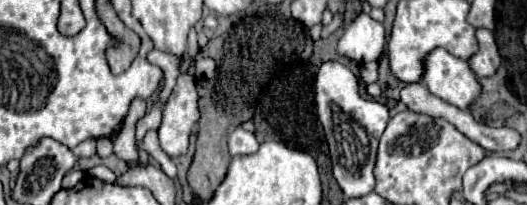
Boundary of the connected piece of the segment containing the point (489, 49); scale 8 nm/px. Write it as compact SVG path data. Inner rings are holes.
M477 29L475 35L479 41L479 51L467 63L477 77L491 77L501 65L501 55L497 51L493 33L489 29Z

